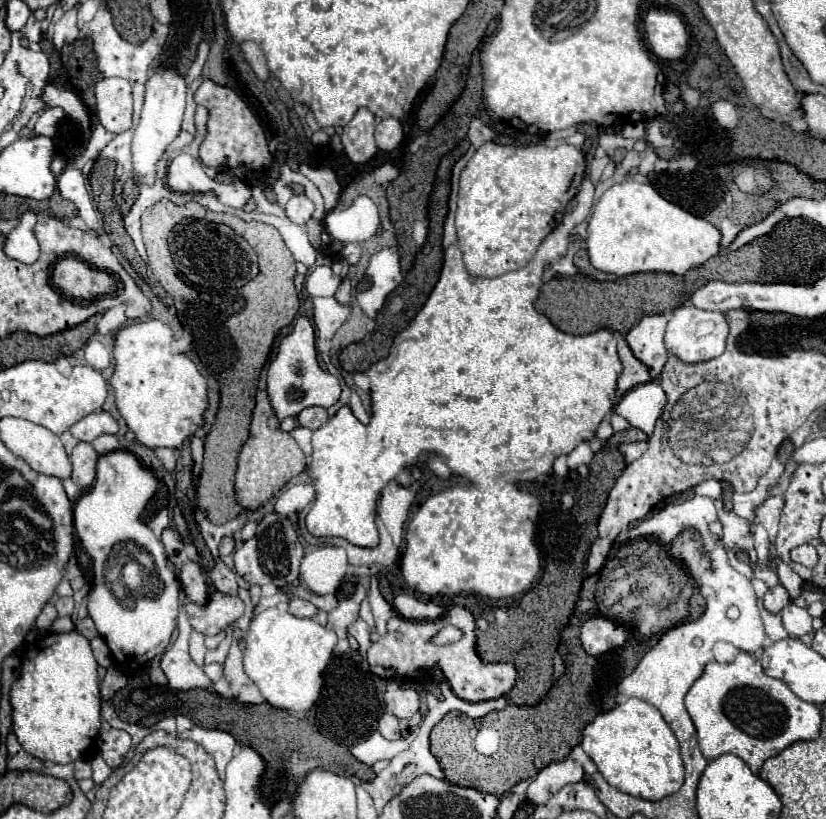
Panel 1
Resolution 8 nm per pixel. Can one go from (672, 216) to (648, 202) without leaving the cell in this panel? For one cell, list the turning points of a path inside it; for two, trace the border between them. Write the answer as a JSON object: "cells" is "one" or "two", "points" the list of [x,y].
{"cells":"one","points":[[660,206]]}

